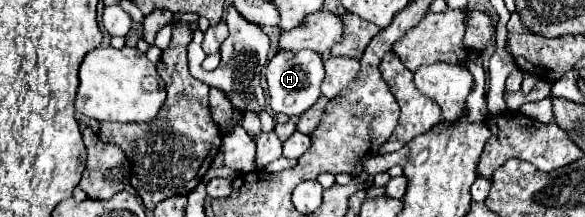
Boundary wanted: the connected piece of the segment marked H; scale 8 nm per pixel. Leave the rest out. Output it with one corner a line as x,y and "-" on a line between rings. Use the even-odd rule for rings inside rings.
278,51
268,67
266,67
266,81
268,81
268,105
276,113
286,115
302,115
308,111
320,97
320,83
324,81
324,63
318,53
312,51

